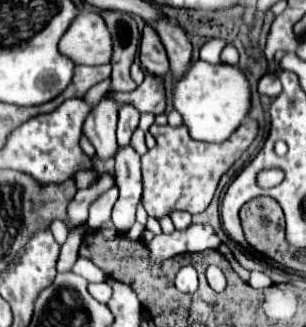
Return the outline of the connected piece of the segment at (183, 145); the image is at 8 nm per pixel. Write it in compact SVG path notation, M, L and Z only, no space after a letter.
M247 118L243 124L221 144L197 142L189 136L185 126L157 126L153 124L149 132L155 136L157 146L149 150L141 158L143 168L143 208L149 216L161 218L171 216L177 210L185 210L189 214L201 214L219 184L219 178L233 166L233 162L249 148L249 144L257 136L257 124Z

